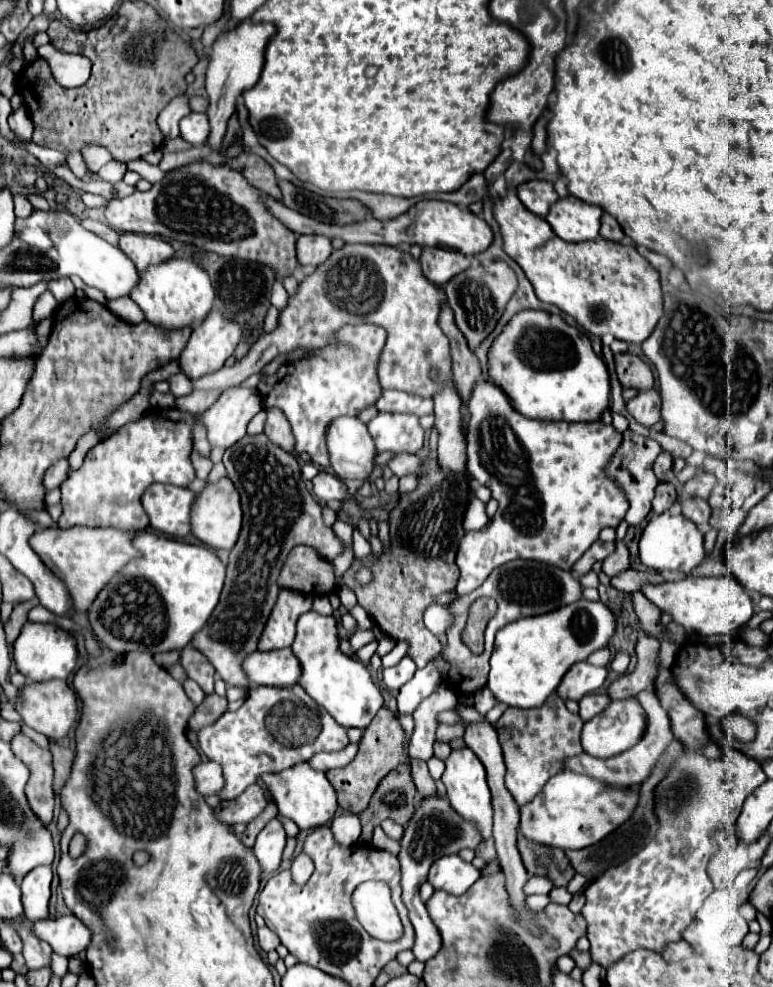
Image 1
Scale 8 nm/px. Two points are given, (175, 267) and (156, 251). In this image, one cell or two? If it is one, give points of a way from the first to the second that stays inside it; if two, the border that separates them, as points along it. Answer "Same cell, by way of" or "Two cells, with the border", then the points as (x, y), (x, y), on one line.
Two cells, with the border (140, 273), (146, 272), (146, 270), (148, 270), (150, 266), (157, 265), (157, 263), (165, 262), (167, 259), (173, 258), (177, 255)

